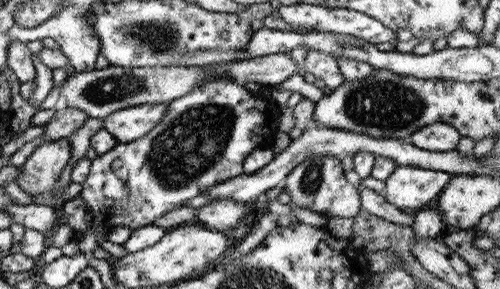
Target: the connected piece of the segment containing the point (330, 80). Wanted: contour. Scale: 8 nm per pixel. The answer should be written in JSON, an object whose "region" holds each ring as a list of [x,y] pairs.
{"region":[[[307,50],[301,67],[302,72],[310,72],[315,78],[324,81],[325,86],[334,90],[345,78],[340,74],[333,56],[318,50]]]}

